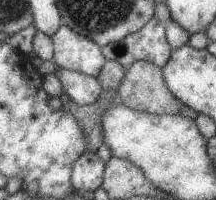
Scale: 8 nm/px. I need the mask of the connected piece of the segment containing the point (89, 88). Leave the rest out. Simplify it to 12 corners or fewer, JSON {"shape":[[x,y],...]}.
{"shape":[[66,68],[55,74],[79,106],[98,101],[98,78]]}

